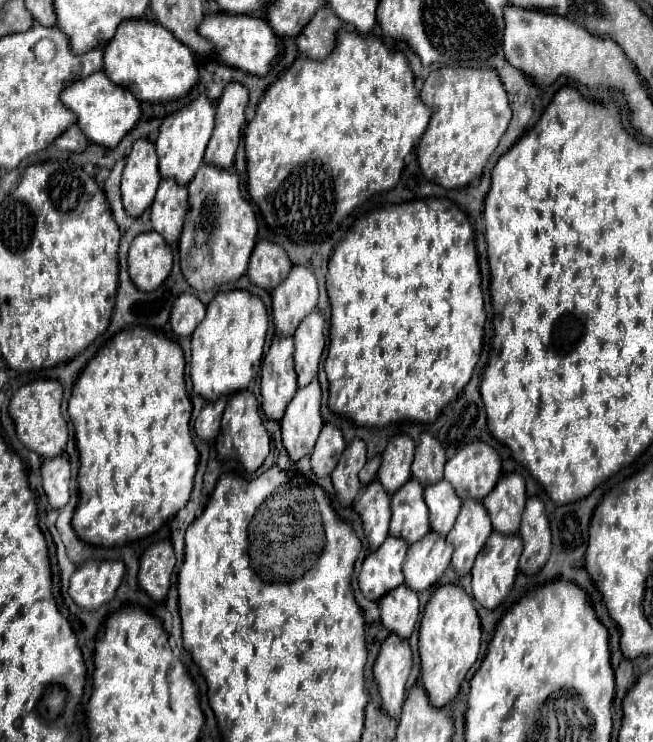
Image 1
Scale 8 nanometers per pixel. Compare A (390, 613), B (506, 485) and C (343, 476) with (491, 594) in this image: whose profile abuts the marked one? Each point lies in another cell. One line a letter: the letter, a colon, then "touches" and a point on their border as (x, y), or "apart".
A: apart
B: touches (503, 533)
C: apart

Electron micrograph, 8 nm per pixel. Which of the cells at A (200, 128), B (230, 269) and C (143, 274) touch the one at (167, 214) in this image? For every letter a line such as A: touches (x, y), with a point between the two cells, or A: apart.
A: touches (174, 178)
B: touches (183, 216)
C: touches (163, 237)

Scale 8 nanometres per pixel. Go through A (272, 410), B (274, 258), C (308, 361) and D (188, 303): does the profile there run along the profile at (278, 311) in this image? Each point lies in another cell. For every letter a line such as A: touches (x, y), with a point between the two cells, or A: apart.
A: touches (284, 334)
B: touches (282, 279)
C: touches (302, 319)
D: apart

